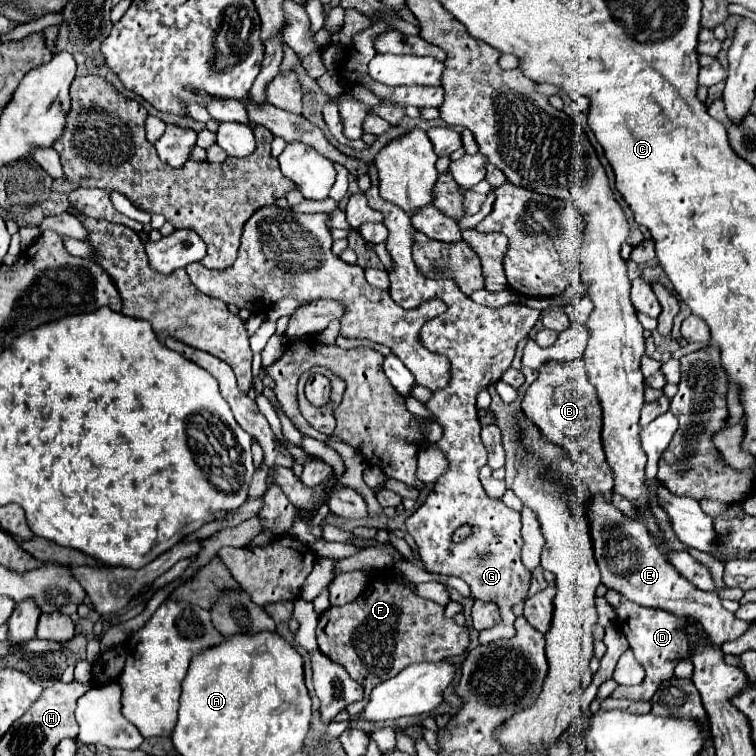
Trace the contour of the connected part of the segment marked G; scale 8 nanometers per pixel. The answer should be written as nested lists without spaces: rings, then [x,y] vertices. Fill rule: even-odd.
[[[373,162],[369,164],[367,174],[371,178],[371,188],[365,192],[367,202],[369,206],[385,214],[383,224],[389,230],[385,244],[387,252],[393,258],[393,270],[389,272],[389,294],[393,302],[403,308],[415,308],[421,304],[421,300],[441,298],[447,304],[445,314],[433,318],[421,328],[421,342],[427,350],[445,356],[451,364],[449,386],[433,392],[431,400],[423,402],[423,406],[443,428],[443,436],[437,442],[437,448],[445,454],[449,464],[439,480],[429,488],[429,496],[425,498],[425,502],[407,518],[407,532],[419,546],[419,556],[429,572],[463,578],[471,586],[473,598],[497,602],[501,610],[501,622],[489,630],[483,630],[479,634],[479,642],[487,644],[499,638],[511,638],[515,634],[515,614],[511,606],[527,598],[531,572],[521,562],[521,514],[507,508],[501,500],[487,498],[479,480],[479,468],[487,464],[487,450],[479,436],[481,422],[475,408],[475,398],[483,388],[497,382],[501,374],[511,366],[517,342],[529,334],[541,312],[515,302],[499,308],[489,308],[461,294],[461,290],[457,290],[457,284],[449,278],[425,278],[411,258],[413,240],[409,216],[401,208],[379,198],[377,168]],[[463,524],[473,526],[473,536],[461,544],[453,544],[451,534]]]

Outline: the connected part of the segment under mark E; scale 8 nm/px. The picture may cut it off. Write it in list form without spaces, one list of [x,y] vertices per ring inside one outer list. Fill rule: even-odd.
[[[593,494],[589,520],[595,560],[601,570],[601,582],[607,588],[621,592],[627,600],[639,606],[661,608],[677,616],[689,614],[691,618],[697,618],[697,622],[705,628],[715,646],[723,646],[725,642],[731,642],[733,638],[739,638],[741,634],[745,634],[745,630],[749,630],[751,622],[739,620],[733,612],[727,612],[717,592],[699,590],[665,560],[665,554],[649,538],[645,524],[623,516],[615,506],[607,504],[601,494]]]

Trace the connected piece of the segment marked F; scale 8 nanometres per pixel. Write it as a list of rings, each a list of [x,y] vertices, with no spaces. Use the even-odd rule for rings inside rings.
[[[373,570],[365,592],[351,604],[327,610],[319,616],[317,642],[325,656],[341,664],[347,674],[363,686],[363,700],[347,706],[349,716],[359,714],[373,686],[399,674],[409,664],[437,662],[449,656],[461,656],[469,646],[467,628],[457,626],[443,614],[443,606],[417,596],[411,588],[393,580],[393,570]],[[435,632],[435,638],[429,638]]]

